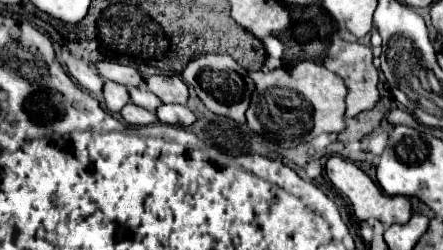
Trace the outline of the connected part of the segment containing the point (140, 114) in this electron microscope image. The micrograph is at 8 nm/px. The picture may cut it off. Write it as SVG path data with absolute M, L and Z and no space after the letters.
M128 103L126 109L122 109L122 117L126 119L126 123L134 125L134 127L142 127L142 125L152 125L158 123L158 117L154 111L146 111L134 103Z

